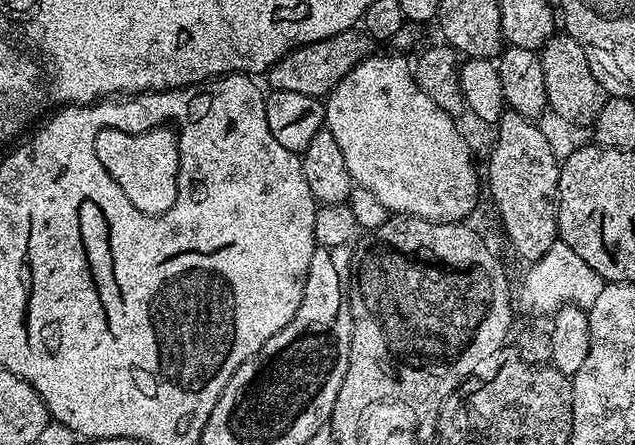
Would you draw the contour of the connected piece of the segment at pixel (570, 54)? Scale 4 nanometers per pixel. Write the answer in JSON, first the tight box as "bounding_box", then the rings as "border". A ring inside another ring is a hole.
{"bounding_box":[540,35,608,126],"border":[[[555,35],[542,46],[540,56],[544,67],[544,91],[549,112],[554,112],[560,120],[567,121],[570,125],[593,126],[608,95],[600,87],[596,75],[592,75],[592,67],[588,63],[588,55],[584,55],[584,47],[580,47],[580,43],[576,43],[576,39],[569,35]]]}

